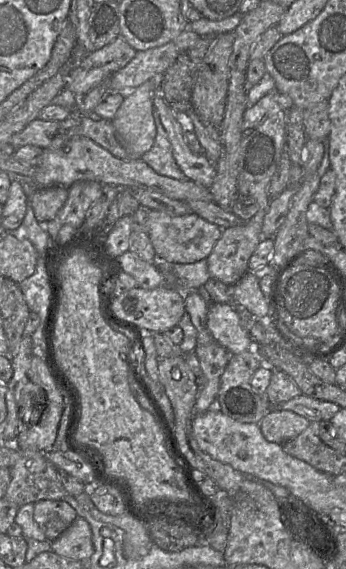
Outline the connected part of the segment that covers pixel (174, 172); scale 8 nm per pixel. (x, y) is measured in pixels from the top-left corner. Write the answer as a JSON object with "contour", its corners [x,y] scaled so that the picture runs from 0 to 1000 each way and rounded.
{"contour":[[[448,190],[442,206],[454,230],[448,248],[439,260],[413,271],[408,279],[460,308],[538,318],[543,313],[529,306],[500,276],[494,251]]]}

